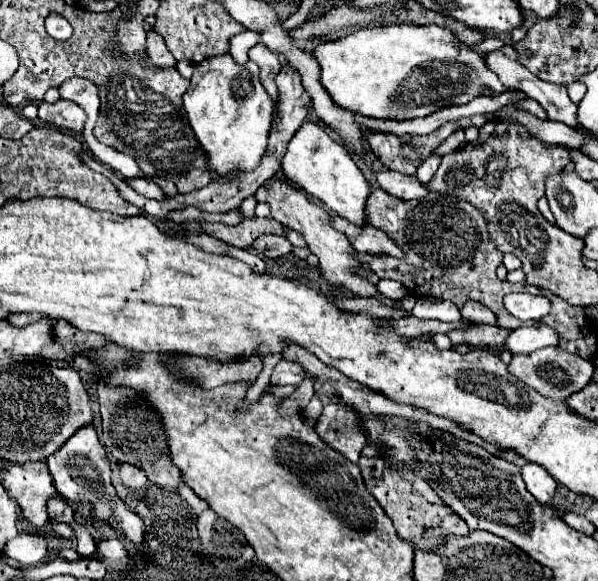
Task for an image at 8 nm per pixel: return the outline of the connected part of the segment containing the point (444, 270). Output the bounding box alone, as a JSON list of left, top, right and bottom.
[359,188,525,330]

